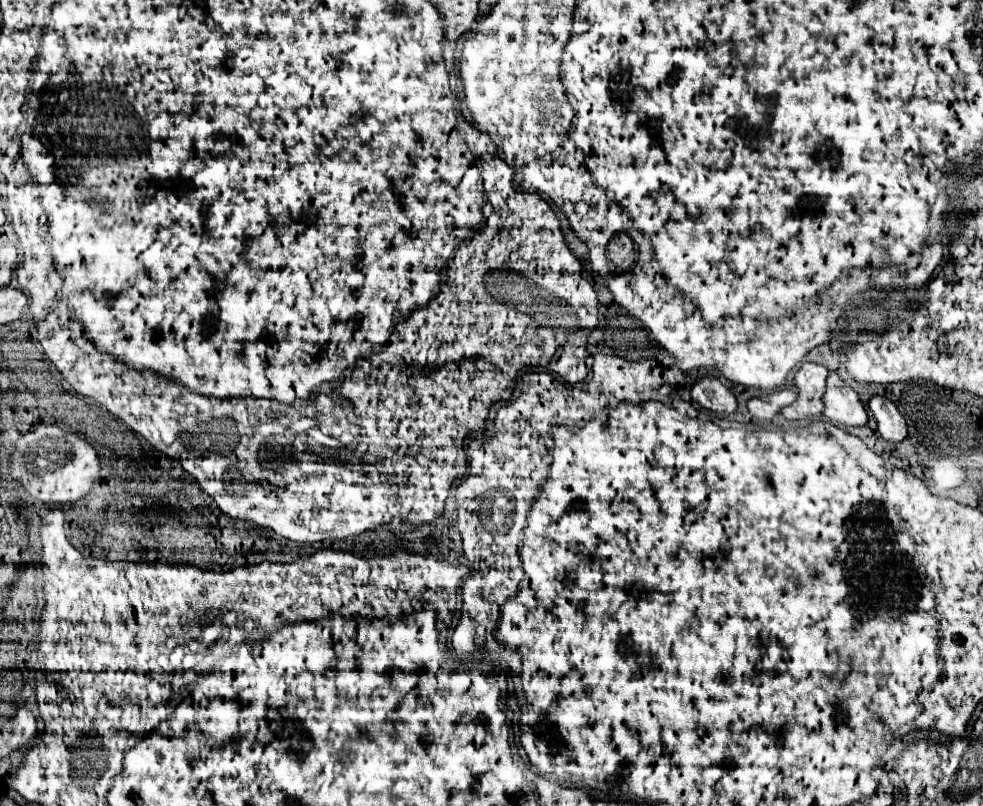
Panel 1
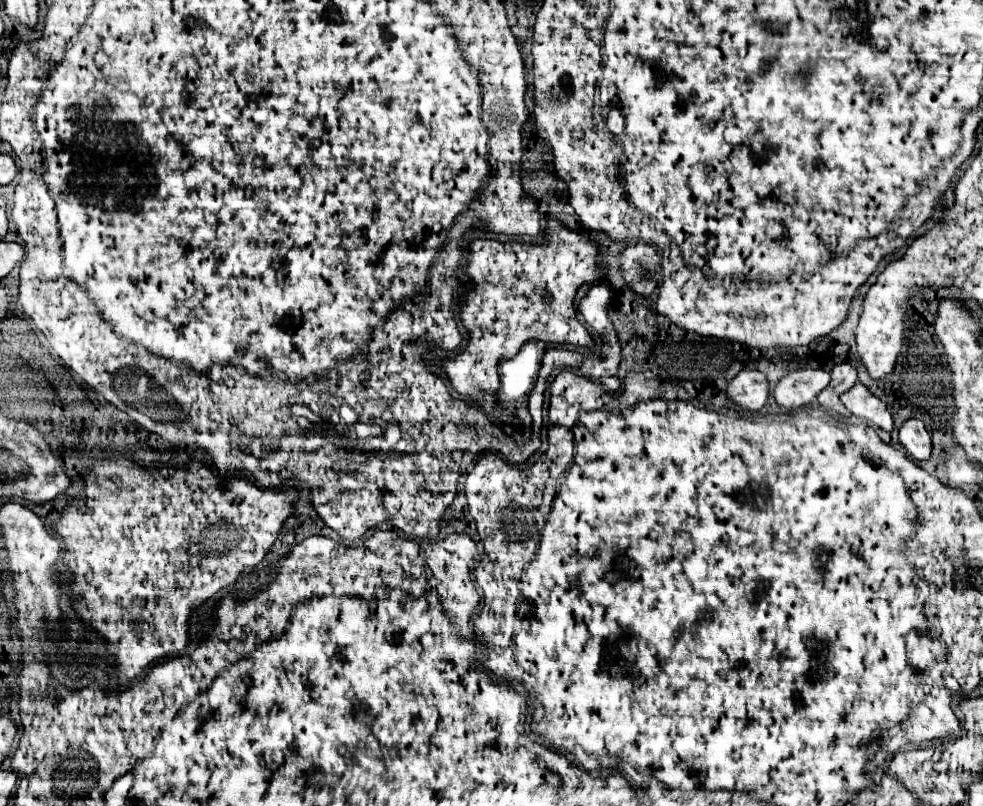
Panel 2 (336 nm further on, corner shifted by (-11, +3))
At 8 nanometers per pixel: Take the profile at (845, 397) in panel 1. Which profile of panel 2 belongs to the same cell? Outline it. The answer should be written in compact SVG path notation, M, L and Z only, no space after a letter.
M858 382L848 392L844 392L844 396L840 400L854 416L858 416L858 418L866 420L868 424L874 424L886 432L892 432L892 428L894 428L892 414L864 384Z

